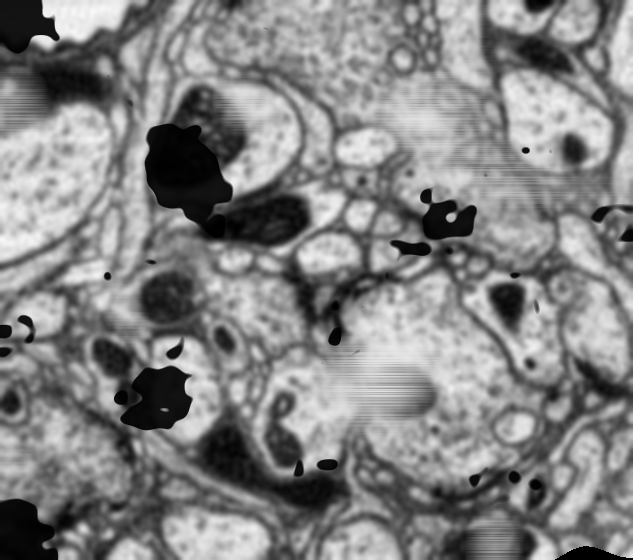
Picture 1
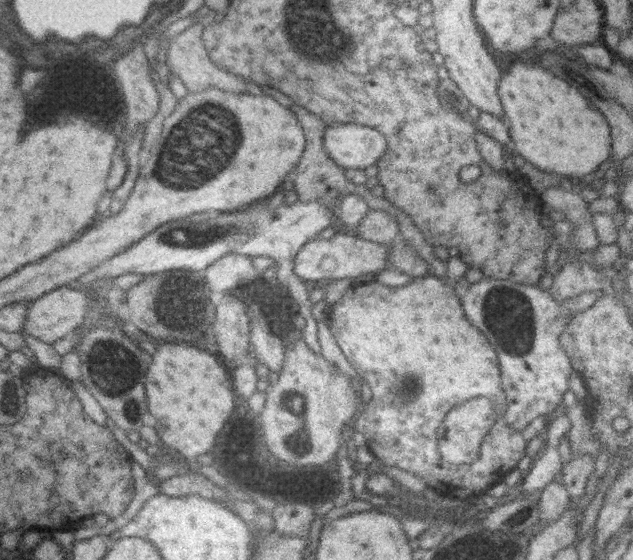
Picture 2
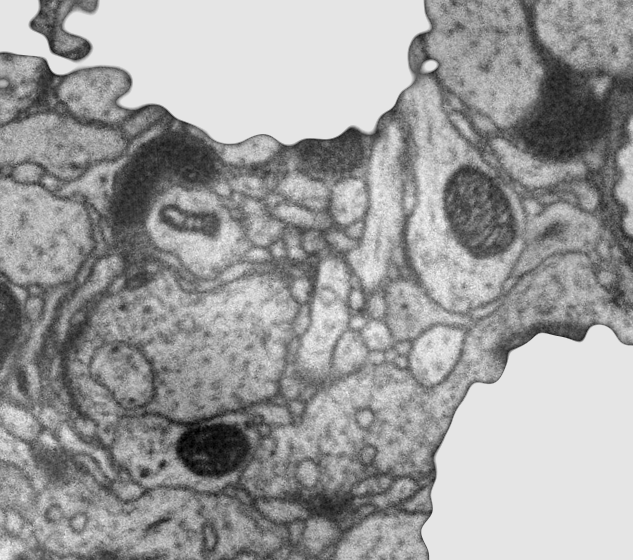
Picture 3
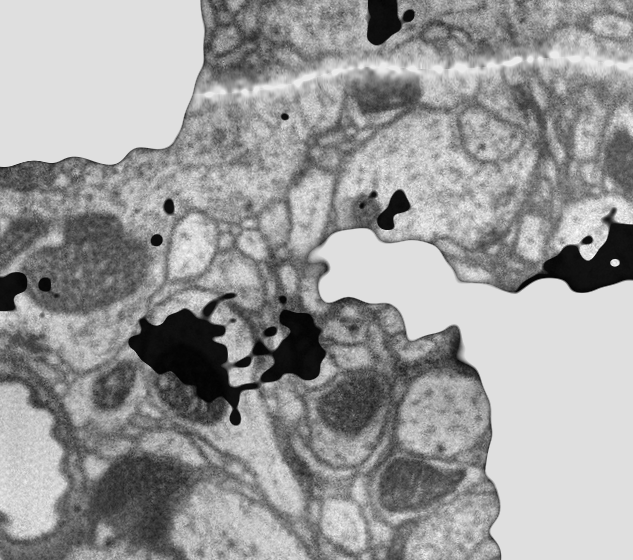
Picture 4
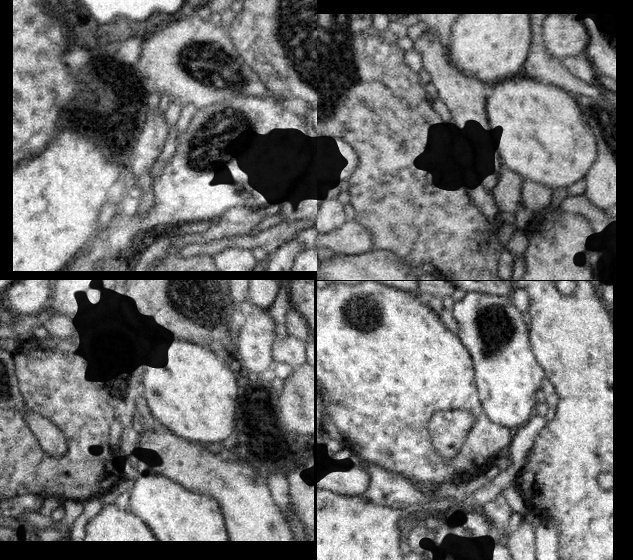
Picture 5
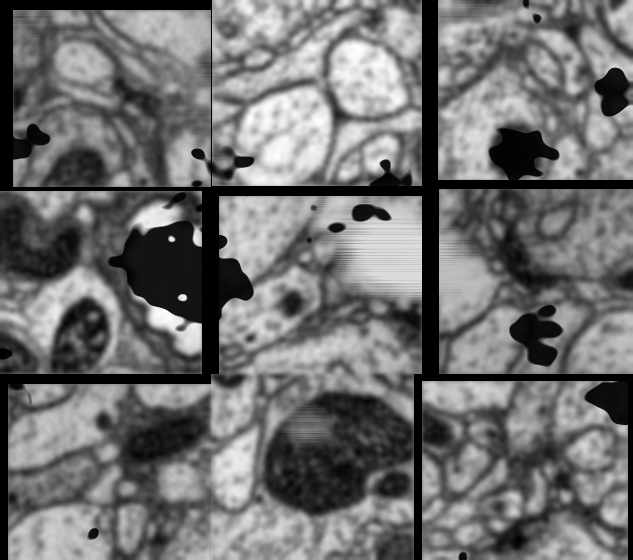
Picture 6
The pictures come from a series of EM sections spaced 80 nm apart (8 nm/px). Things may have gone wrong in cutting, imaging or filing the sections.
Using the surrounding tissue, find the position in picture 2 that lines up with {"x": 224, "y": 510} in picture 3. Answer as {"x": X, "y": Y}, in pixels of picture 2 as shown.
{"x": 564, "y": 293}

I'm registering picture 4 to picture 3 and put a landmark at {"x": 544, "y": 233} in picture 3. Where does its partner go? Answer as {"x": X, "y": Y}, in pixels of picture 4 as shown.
{"x": 120, "y": 385}

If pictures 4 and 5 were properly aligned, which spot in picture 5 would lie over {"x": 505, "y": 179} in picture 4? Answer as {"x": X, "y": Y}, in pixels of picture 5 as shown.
{"x": 407, "y": 452}

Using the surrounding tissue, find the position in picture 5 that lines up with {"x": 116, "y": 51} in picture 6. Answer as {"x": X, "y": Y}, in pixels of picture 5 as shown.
{"x": 90, "y": 257}

